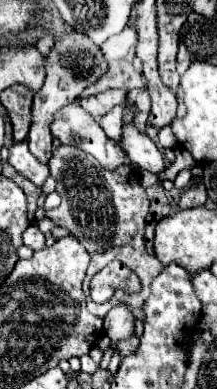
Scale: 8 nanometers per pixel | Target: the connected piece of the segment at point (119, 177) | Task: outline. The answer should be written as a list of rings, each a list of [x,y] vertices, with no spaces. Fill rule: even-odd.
[[[56,146],[52,150],[50,158],[50,174],[56,178],[56,192],[62,196],[62,202],[58,208],[48,210],[46,216],[54,220],[58,226],[68,228],[70,234],[84,244],[84,248],[90,254],[90,266],[86,272],[84,284],[90,282],[90,278],[100,272],[108,262],[120,260],[124,266],[128,266],[136,276],[140,278],[142,290],[136,294],[120,294],[114,296],[104,304],[96,304],[92,300],[87,301],[87,308],[96,316],[106,316],[106,312],[118,306],[120,302],[126,302],[130,306],[142,306],[144,300],[150,294],[150,280],[158,276],[158,272],[164,268],[164,264],[146,252],[144,246],[144,226],[146,216],[150,208],[150,200],[146,190],[138,182],[138,170],[132,166],[120,166],[116,170],[102,168],[90,154],[82,152],[74,146]]]

